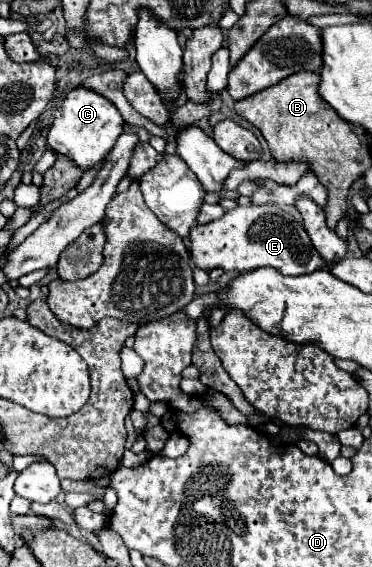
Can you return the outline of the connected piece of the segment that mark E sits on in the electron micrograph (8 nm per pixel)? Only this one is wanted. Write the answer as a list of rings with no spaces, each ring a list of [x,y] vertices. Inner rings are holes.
[[[248,205],[230,209],[224,217],[212,223],[194,225],[190,231],[190,241],[194,265],[206,271],[222,267],[224,271],[246,273],[258,267],[274,267],[282,275],[304,275],[320,269],[320,265],[326,263],[312,247],[304,225],[276,205]]]

